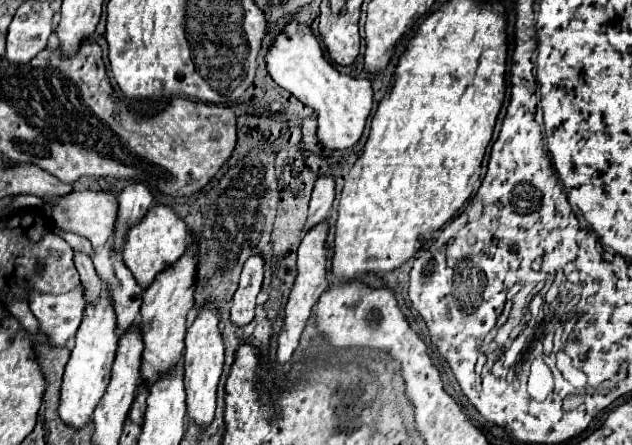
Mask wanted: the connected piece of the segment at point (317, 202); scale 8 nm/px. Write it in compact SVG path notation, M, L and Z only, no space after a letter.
M328 176L318 178L316 186L312 190L308 220L304 224L304 232L308 232L310 228L318 226L318 222L324 222L328 218L330 208L332 208L332 200L334 200L334 180Z

